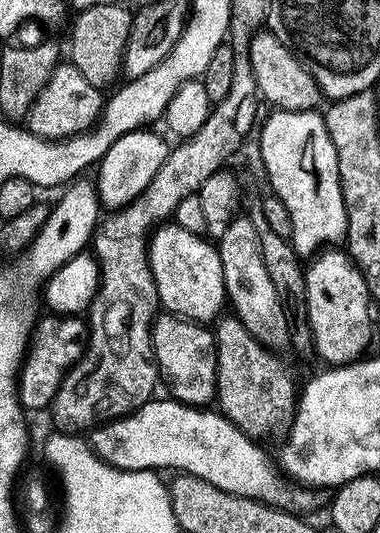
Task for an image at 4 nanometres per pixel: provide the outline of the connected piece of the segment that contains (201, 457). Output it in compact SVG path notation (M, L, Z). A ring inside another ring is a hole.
M152 399L147 404L129 413L125 417L119 417L115 421L109 421L105 425L92 430L89 442L103 461L123 470L147 470L152 471L175 469L173 471L197 476L209 483L237 496L260 501L271 507L283 510L303 511L311 509L315 505L316 490L311 487L296 487L276 465L276 462L258 446L254 438L246 436L228 417L224 417L218 411L212 411L207 407L184 405L182 401L166 399L158 401Z

